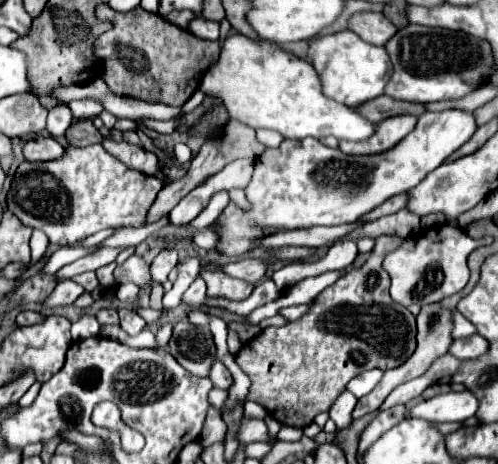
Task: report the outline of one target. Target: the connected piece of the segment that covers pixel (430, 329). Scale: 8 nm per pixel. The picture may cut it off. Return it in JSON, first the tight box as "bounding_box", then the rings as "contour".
{"bounding_box":[352,303,454,419],"contour":[[[430,303],[430,305],[424,305],[424,307],[422,307],[422,311],[418,313],[418,347],[416,347],[414,355],[412,355],[406,363],[402,363],[402,367],[396,367],[396,369],[386,371],[384,377],[382,377],[382,381],[378,383],[378,387],[374,387],[374,391],[372,391],[370,395],[358,399],[358,405],[356,405],[354,413],[352,413],[352,419],[360,419],[360,417],[364,417],[364,415],[376,411],[376,409],[382,405],[382,401],[388,397],[388,393],[390,393],[396,385],[402,385],[402,383],[406,383],[406,381],[410,381],[410,379],[416,379],[416,377],[424,375],[424,373],[428,371],[428,367],[430,367],[438,357],[442,357],[442,355],[448,353],[448,349],[450,349],[450,345],[452,345],[452,341],[454,341],[454,339],[452,339],[452,325],[454,325],[454,319],[452,319],[452,317],[454,317],[454,309],[446,309],[446,307],[442,307],[440,303]]]}

